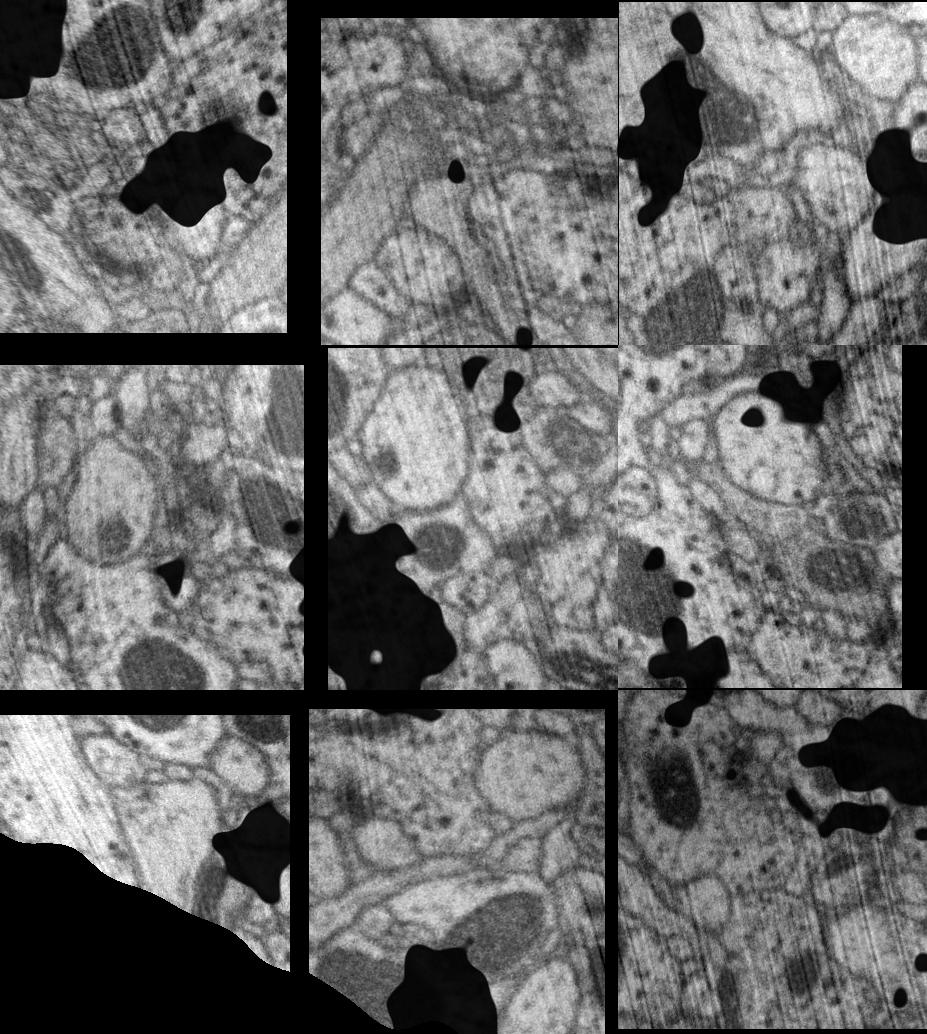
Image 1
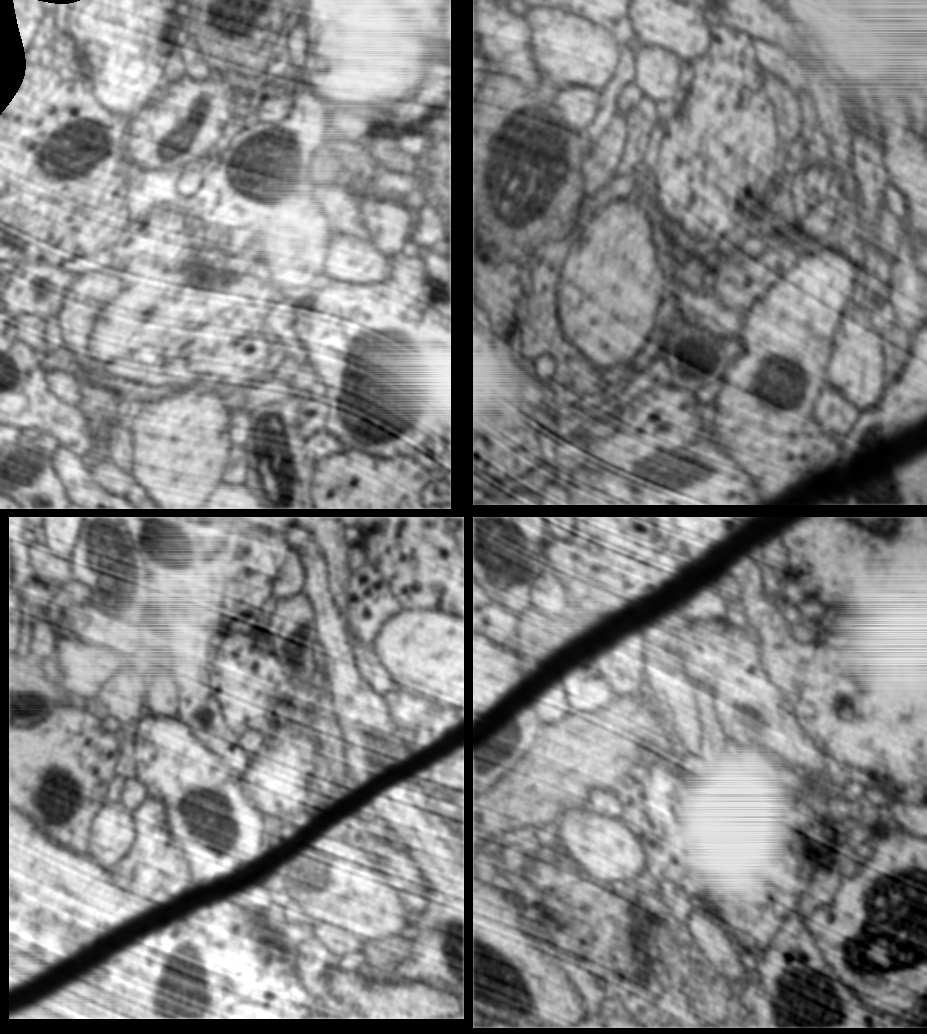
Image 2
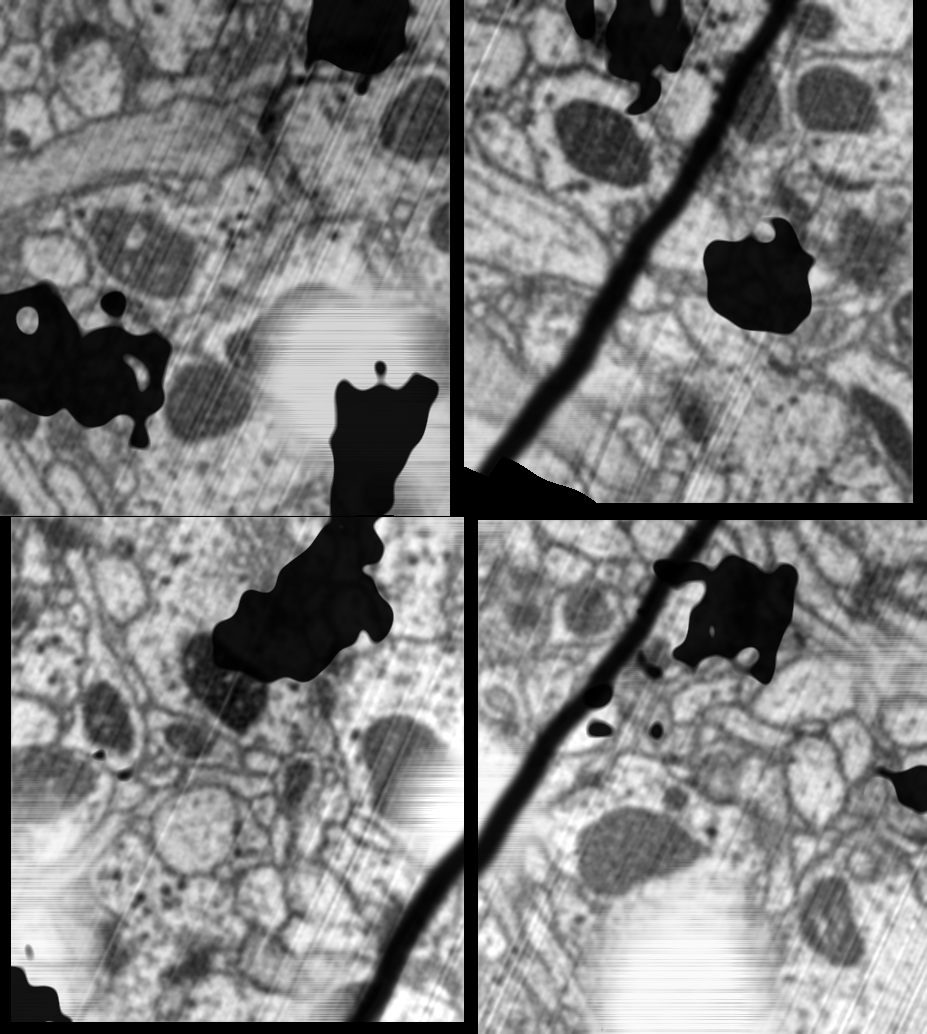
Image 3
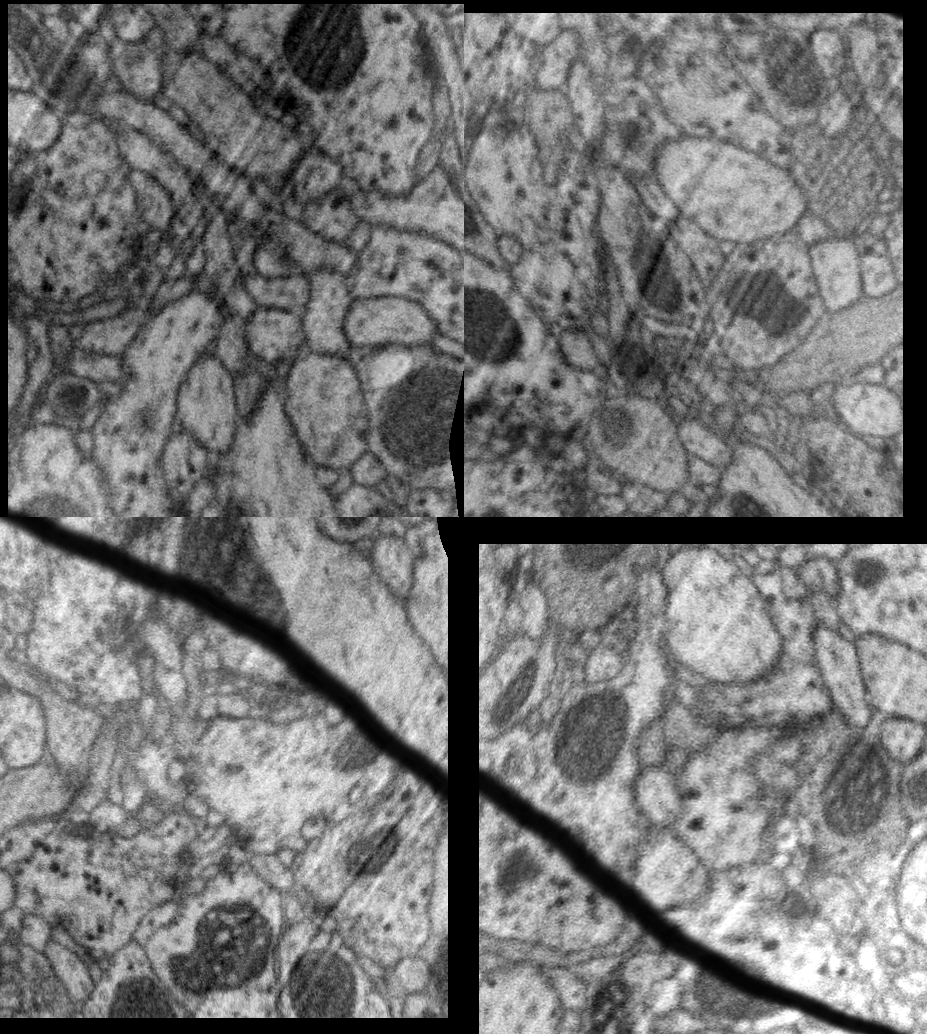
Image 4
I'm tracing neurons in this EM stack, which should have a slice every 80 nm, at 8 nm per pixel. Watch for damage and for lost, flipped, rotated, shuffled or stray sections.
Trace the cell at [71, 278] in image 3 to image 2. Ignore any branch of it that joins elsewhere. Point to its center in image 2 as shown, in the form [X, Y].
[603, 846]

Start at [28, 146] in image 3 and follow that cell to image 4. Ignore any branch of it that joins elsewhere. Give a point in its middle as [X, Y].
[836, 264]

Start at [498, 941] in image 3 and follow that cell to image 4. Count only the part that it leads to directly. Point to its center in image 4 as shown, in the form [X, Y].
[836, 117]

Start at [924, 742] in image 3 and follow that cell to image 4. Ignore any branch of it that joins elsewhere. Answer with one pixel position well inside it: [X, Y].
[273, 334]

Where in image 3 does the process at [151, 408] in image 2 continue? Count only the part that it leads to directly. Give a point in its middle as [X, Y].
[195, 831]

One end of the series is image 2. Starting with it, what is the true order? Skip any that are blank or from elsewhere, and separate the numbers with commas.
2, 4, 1, 3

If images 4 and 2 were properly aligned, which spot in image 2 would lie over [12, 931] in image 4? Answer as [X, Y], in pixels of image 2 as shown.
[659, 904]

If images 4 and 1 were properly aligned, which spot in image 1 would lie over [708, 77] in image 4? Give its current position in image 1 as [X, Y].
[520, 502]

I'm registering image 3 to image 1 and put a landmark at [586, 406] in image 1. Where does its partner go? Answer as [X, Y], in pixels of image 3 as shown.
[485, 912]

